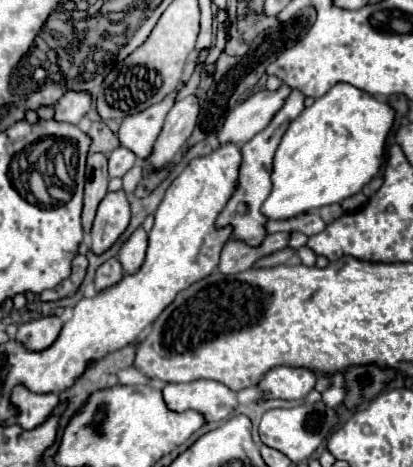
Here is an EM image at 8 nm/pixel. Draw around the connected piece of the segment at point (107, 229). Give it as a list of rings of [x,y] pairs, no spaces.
[[[108,192],[106,198],[98,206],[98,214],[92,226],[92,246],[90,250],[100,256],[122,236],[122,232],[128,228],[130,222],[130,206],[126,200],[126,194],[120,192]]]

